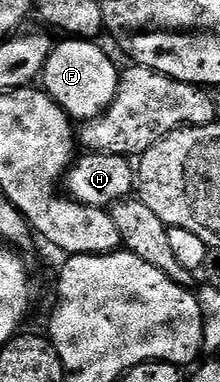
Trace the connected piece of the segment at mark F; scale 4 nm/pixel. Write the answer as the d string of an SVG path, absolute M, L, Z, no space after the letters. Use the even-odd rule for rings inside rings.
M64 39L46 59L42 74L42 88L62 107L73 122L83 123L101 117L118 96L121 70L102 46L92 39Z

